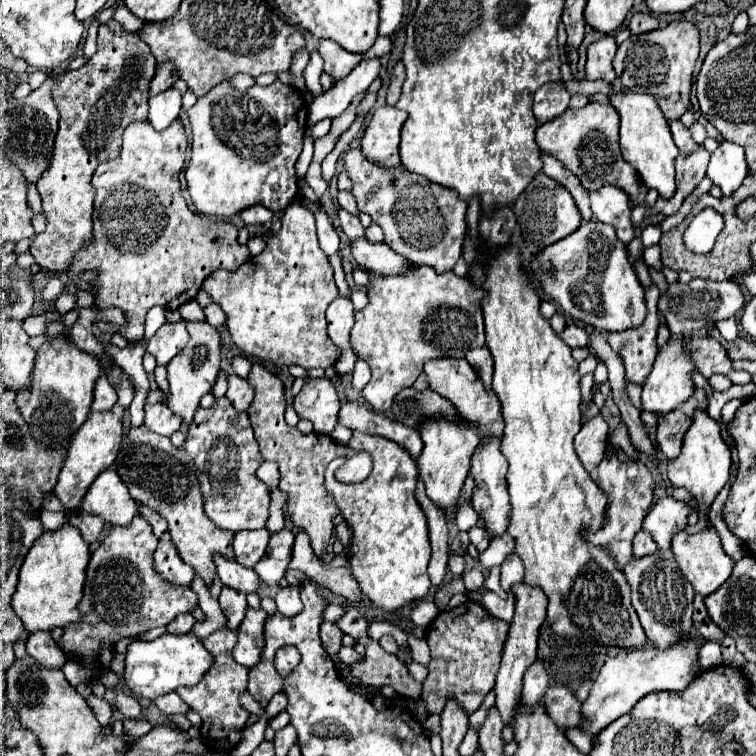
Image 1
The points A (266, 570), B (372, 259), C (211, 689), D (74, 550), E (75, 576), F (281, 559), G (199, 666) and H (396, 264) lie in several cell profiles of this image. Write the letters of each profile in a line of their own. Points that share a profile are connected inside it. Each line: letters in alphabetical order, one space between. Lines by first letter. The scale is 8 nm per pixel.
A F
B H
C
D E
G

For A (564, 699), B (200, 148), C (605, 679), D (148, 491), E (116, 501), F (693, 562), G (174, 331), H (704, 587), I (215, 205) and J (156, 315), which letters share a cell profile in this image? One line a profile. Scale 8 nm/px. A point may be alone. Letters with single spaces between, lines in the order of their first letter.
A
B I
C
D
E
F H
G
J

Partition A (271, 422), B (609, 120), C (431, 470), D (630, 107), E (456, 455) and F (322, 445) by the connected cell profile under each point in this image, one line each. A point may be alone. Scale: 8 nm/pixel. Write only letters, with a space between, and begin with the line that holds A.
A F
B
C E
D

